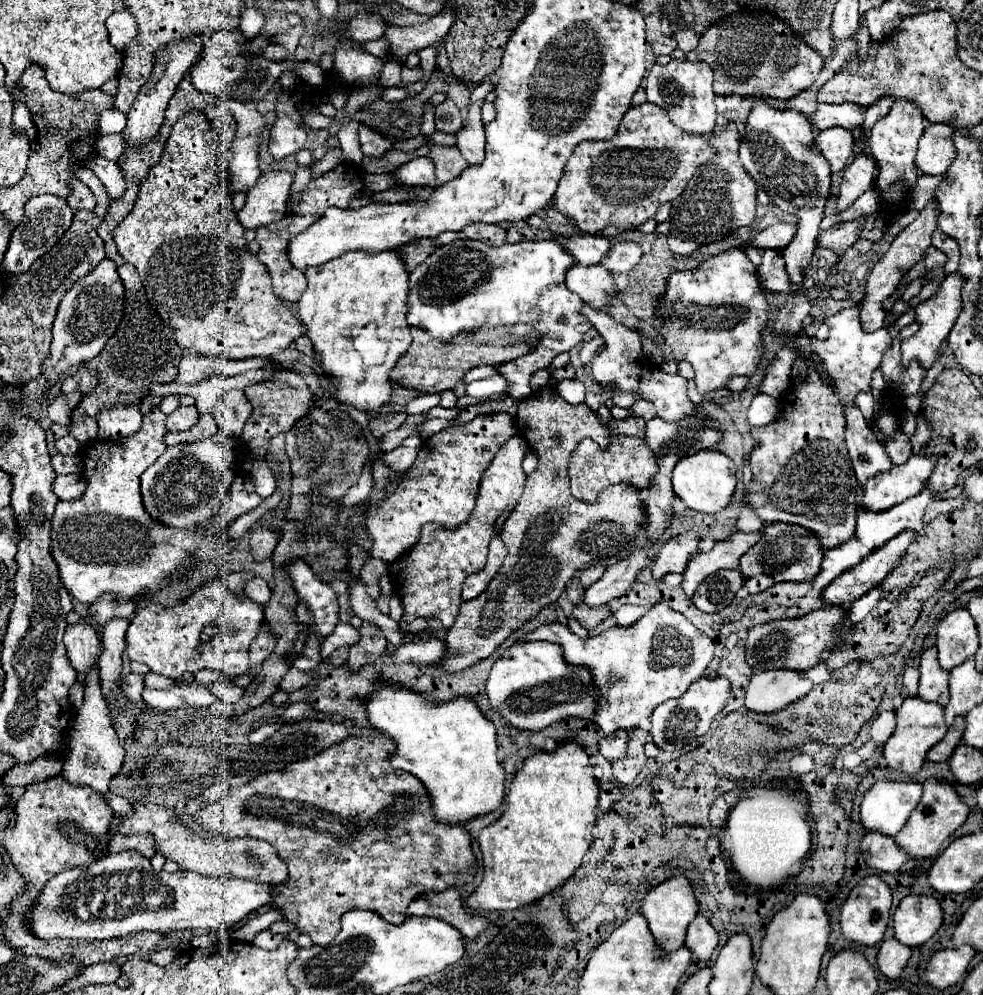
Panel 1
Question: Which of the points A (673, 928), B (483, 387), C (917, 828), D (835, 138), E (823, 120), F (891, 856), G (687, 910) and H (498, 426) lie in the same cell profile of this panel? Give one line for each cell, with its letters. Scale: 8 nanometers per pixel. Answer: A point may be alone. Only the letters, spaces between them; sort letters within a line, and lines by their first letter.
A G
B
C
D
E
F
H

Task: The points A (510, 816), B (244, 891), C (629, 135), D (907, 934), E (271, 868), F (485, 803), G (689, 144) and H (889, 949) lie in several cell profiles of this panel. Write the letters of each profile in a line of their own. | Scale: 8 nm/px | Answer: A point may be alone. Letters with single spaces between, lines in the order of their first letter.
A
B
C G
D
E
F
H

